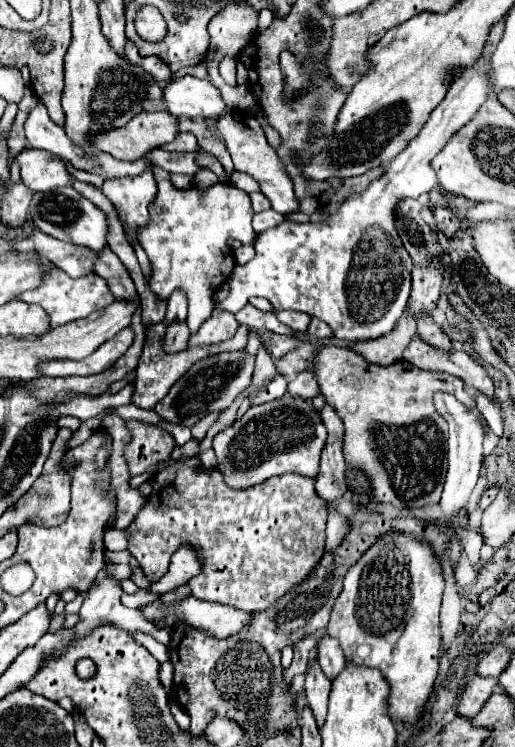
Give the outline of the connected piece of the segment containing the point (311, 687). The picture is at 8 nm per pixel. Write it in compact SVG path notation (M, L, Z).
M318 663L306 671L304 693L306 693L308 707L312 709L318 727L322 727L324 725L324 719L326 719L326 707L328 707L330 687L332 687L332 683L324 677L322 669L318 667Z

